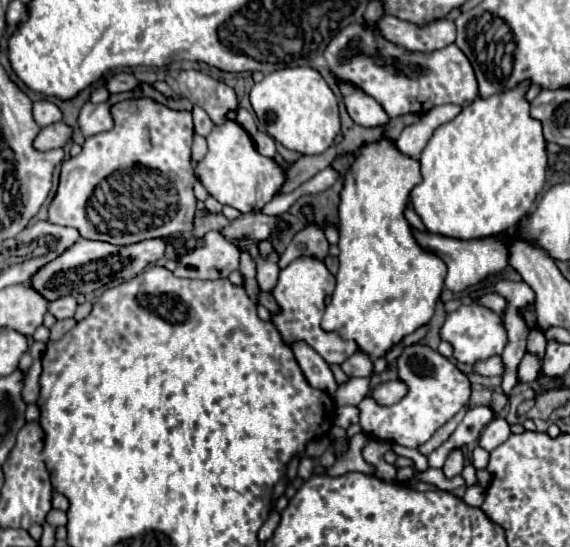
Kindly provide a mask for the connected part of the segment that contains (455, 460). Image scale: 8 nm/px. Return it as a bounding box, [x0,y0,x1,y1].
[443,449,465,477]

